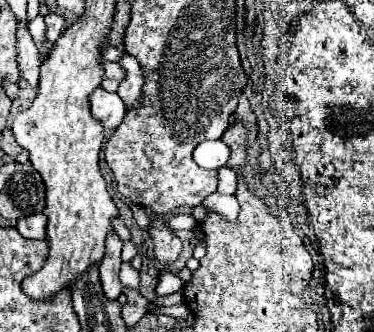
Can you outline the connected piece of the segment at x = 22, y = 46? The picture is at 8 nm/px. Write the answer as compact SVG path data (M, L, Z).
M21 21L17 23L17 57L19 57L21 75L29 81L31 87L37 87L41 61L39 61L37 47L31 39L31 33L29 33L29 29L25 29L25 25Z

